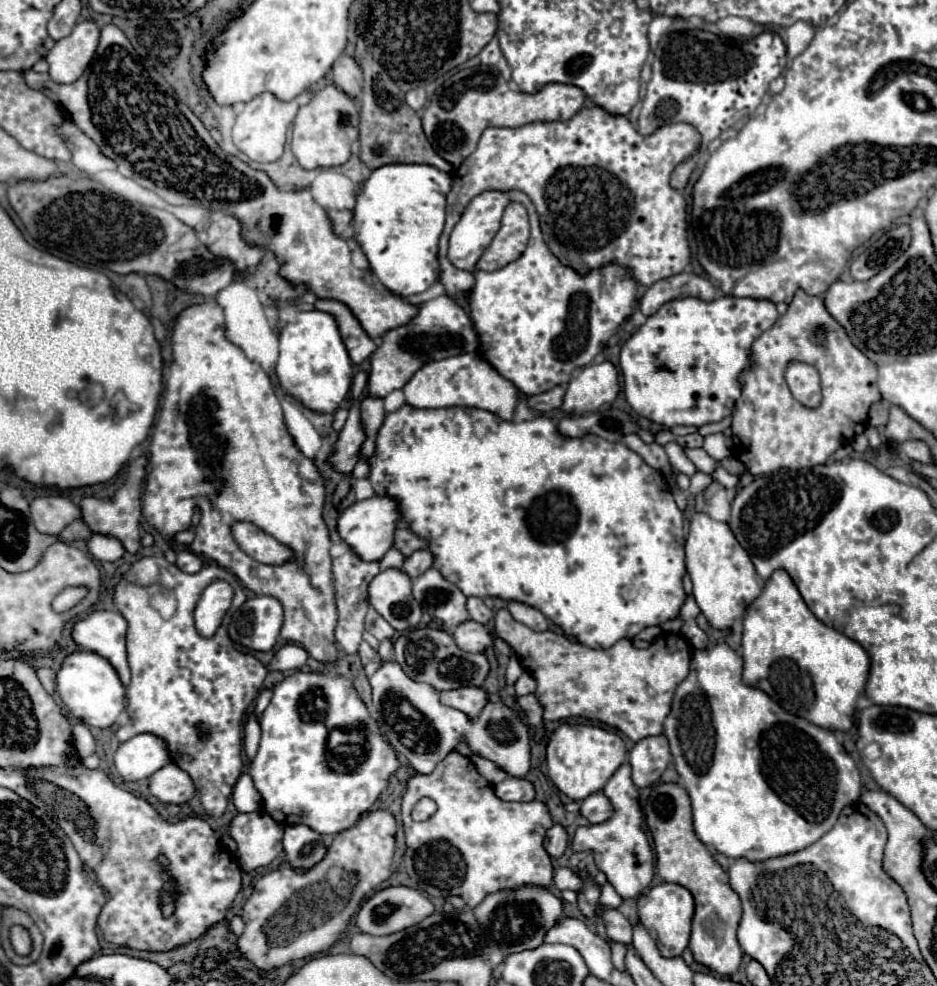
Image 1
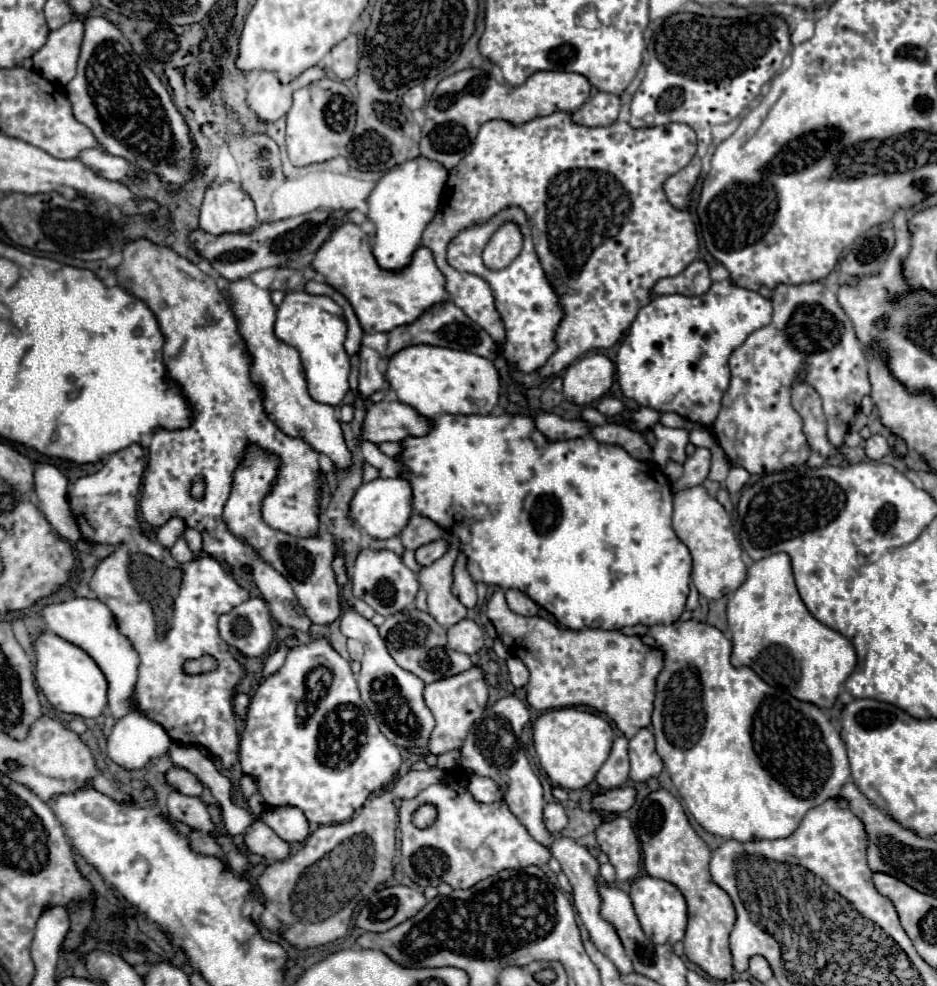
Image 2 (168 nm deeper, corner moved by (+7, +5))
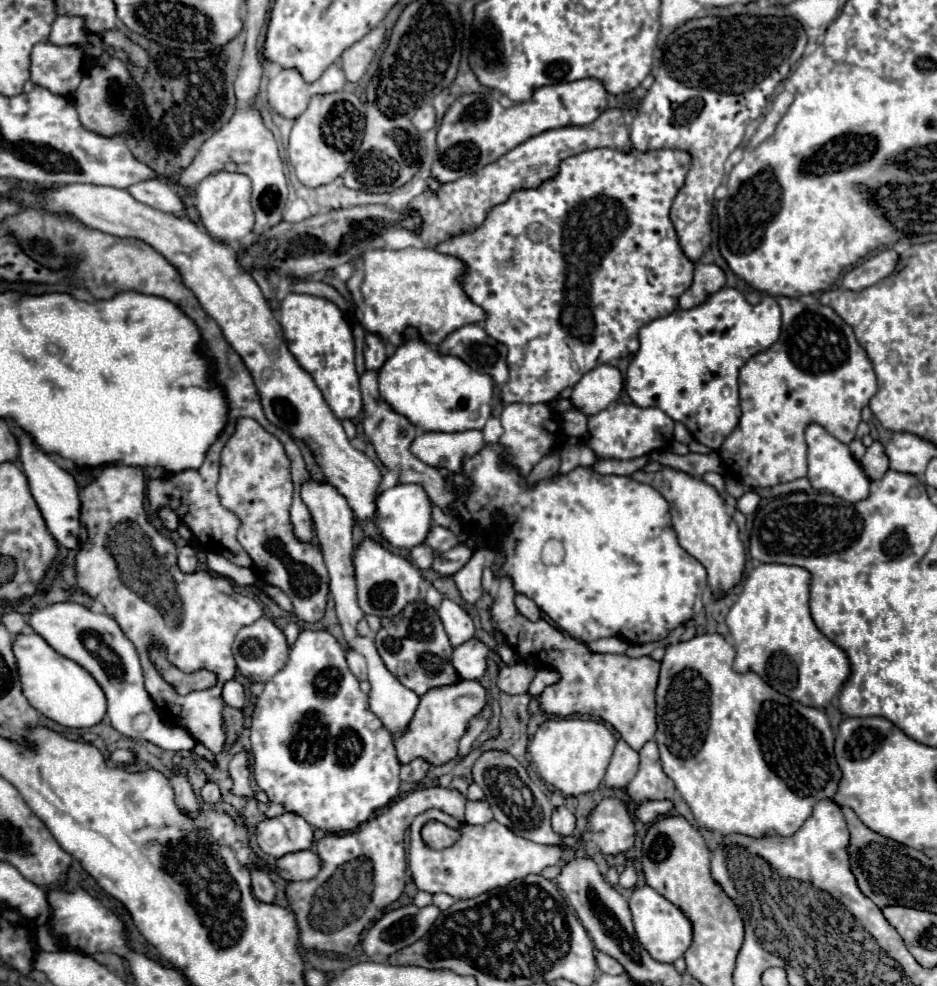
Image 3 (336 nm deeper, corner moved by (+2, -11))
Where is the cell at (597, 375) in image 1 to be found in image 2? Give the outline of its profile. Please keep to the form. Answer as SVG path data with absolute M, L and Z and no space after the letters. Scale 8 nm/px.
M593 354L581 358L567 366L563 374L563 396L577 406L589 406L609 392L613 374L615 366L607 356Z

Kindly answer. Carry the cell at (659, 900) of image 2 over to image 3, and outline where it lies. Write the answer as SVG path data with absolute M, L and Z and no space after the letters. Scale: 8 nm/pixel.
M650 886L634 888L630 896L630 912L632 912L632 922L636 928L636 936L640 940L640 946L658 962L672 964L676 958L684 956L692 942L692 924L690 920L682 914L680 908L676 908L672 902L668 902L664 896L660 896L656 890Z

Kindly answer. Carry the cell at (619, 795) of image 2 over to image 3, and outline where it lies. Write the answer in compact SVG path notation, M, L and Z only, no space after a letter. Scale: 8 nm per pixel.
M660 800L660 802L644 802L636 810L636 818L640 822L656 822L660 816L666 816L674 810L672 800Z

